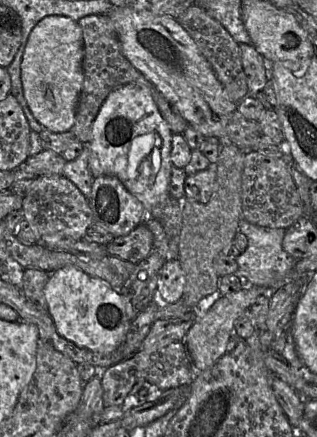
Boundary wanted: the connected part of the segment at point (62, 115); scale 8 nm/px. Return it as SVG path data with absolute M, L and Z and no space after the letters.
M46 16L29 35L21 63L24 97L35 119L54 133L67 132L75 123L84 81L83 58L82 29L68 16Z

